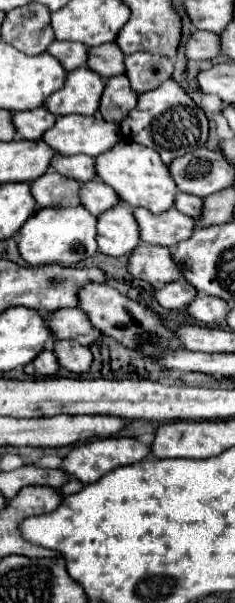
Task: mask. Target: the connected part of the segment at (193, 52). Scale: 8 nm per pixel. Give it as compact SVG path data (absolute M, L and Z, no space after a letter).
M195 31L185 43L187 59L213 59L219 53L219 35L209 31Z

